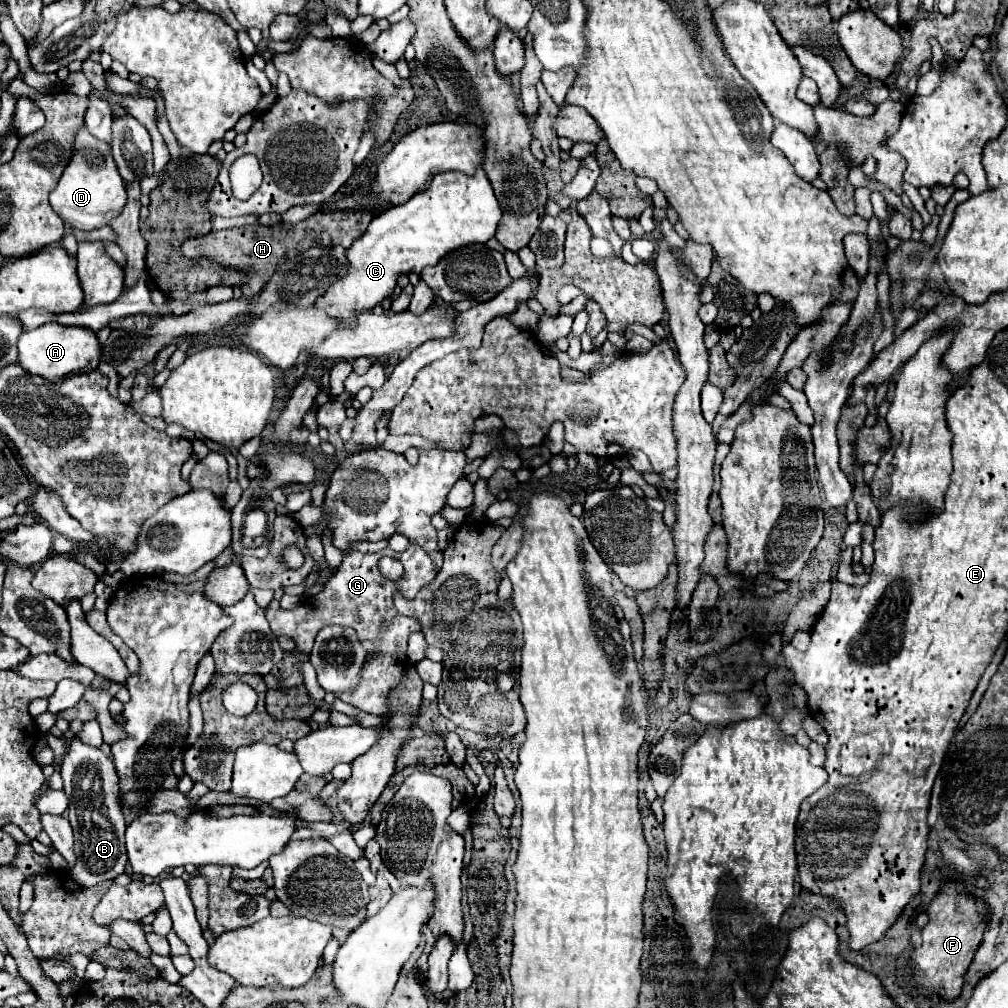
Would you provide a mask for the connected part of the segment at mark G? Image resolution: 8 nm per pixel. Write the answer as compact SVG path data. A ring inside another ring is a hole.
M409 545L409 549L403 553L397 553L389 547L379 553L371 553L371 555L351 551L351 553L343 555L341 567L325 583L325 589L317 597L311 597L301 607L291 609L291 611L283 611L283 609L267 611L267 621L271 625L271 631L277 637L279 635L291 637L299 649L311 649L315 635L325 625L343 625L343 627L355 629L359 641L363 643L363 647L371 659L367 659L367 663L363 667L363 679L361 679L359 687L355 687L355 691L351 691L351 695L337 695L337 699L341 699L353 707L359 707L361 711L367 711L371 715L383 715L387 711L389 691L401 681L401 675L407 665L409 633L421 629L417 619L403 617L395 611L393 593L397 589L401 589L405 599L415 599L419 589L429 585L435 575L437 573L433 569L433 561L417 545ZM383 555L401 559L401 563L405 565L405 575L399 581L389 581L379 573L377 561Z

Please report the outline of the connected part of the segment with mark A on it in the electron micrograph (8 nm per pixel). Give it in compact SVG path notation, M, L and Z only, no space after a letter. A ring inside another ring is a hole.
M45 323L37 329L23 331L19 337L19 365L51 383L67 379L71 375L91 373L101 361L101 345L97 335L87 327L65 327L59 323Z

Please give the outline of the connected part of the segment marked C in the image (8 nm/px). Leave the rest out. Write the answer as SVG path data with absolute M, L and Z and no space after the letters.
M481 167L475 175L465 175L461 171L439 173L425 191L419 191L407 203L389 207L373 217L367 231L347 249L347 275L333 283L323 297L317 297L315 305L323 307L323 311L327 311L331 319L343 323L343 327L355 327L355 315L359 315L359 311L371 311L389 297L399 275L419 275L423 267L433 267L455 247L485 243L495 235L499 219L499 201Z

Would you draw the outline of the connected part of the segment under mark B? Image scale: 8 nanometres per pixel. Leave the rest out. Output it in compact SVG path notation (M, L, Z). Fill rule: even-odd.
M75 739L61 765L65 795L69 797L67 819L75 837L75 867L71 877L83 885L93 887L101 881L113 881L125 871L125 819L119 803L119 777L115 775L113 761L99 749Z

